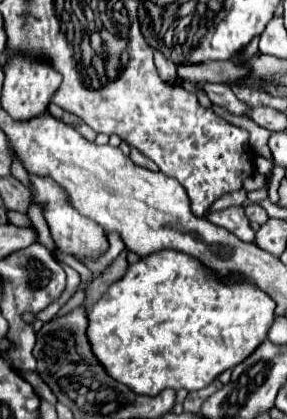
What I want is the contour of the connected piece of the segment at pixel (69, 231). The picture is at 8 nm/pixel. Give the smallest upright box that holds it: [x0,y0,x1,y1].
[33,177,109,259]

